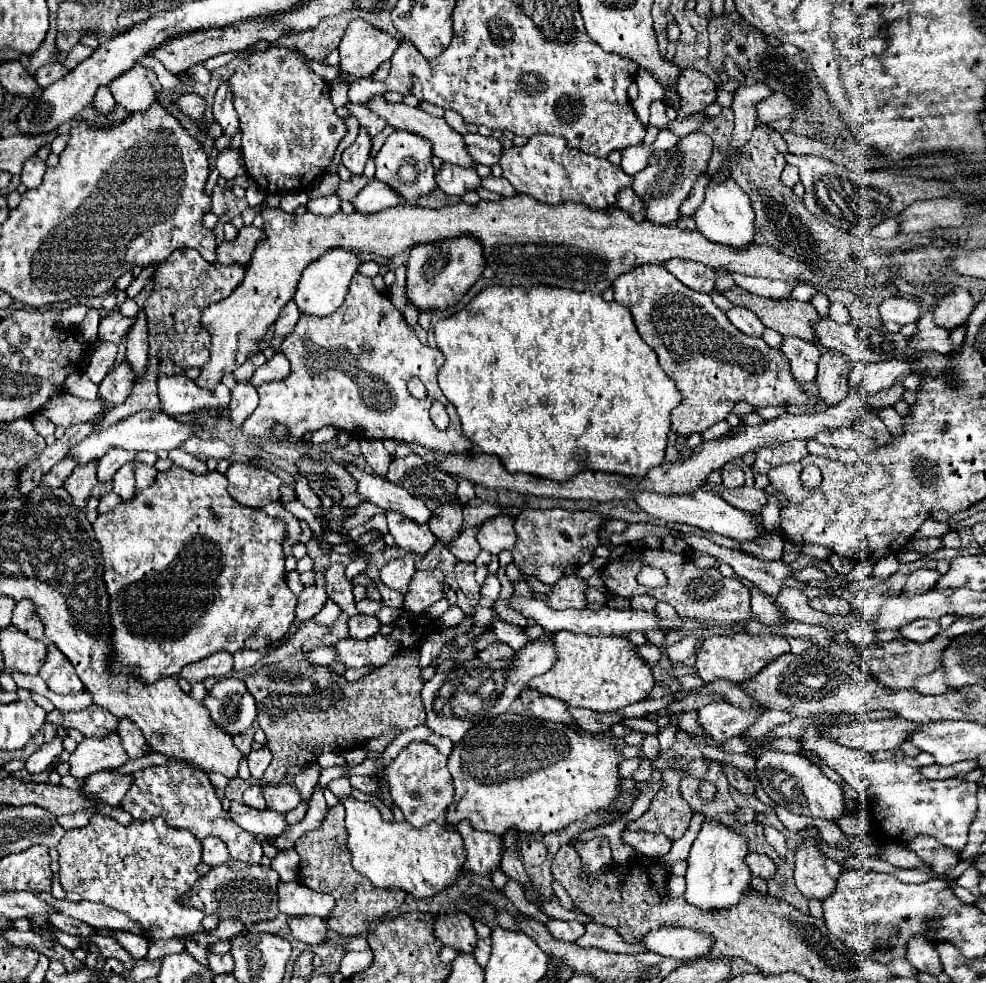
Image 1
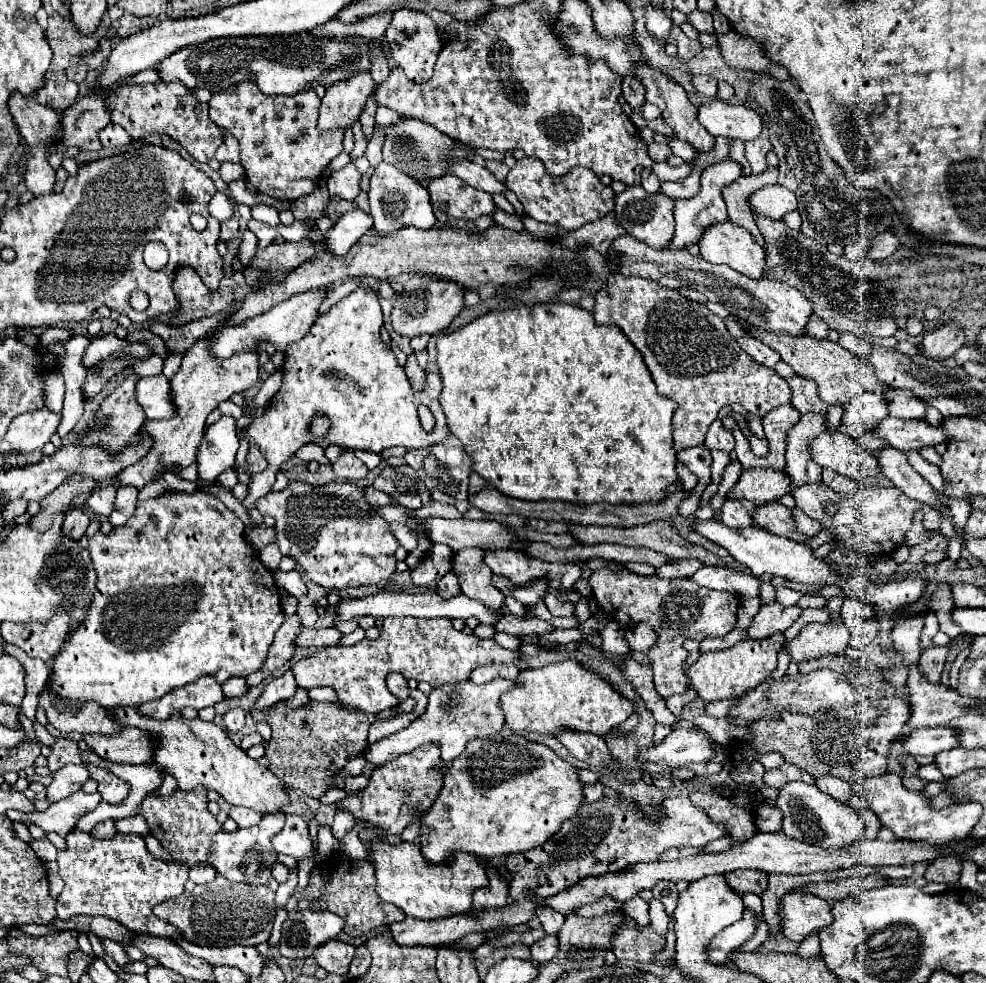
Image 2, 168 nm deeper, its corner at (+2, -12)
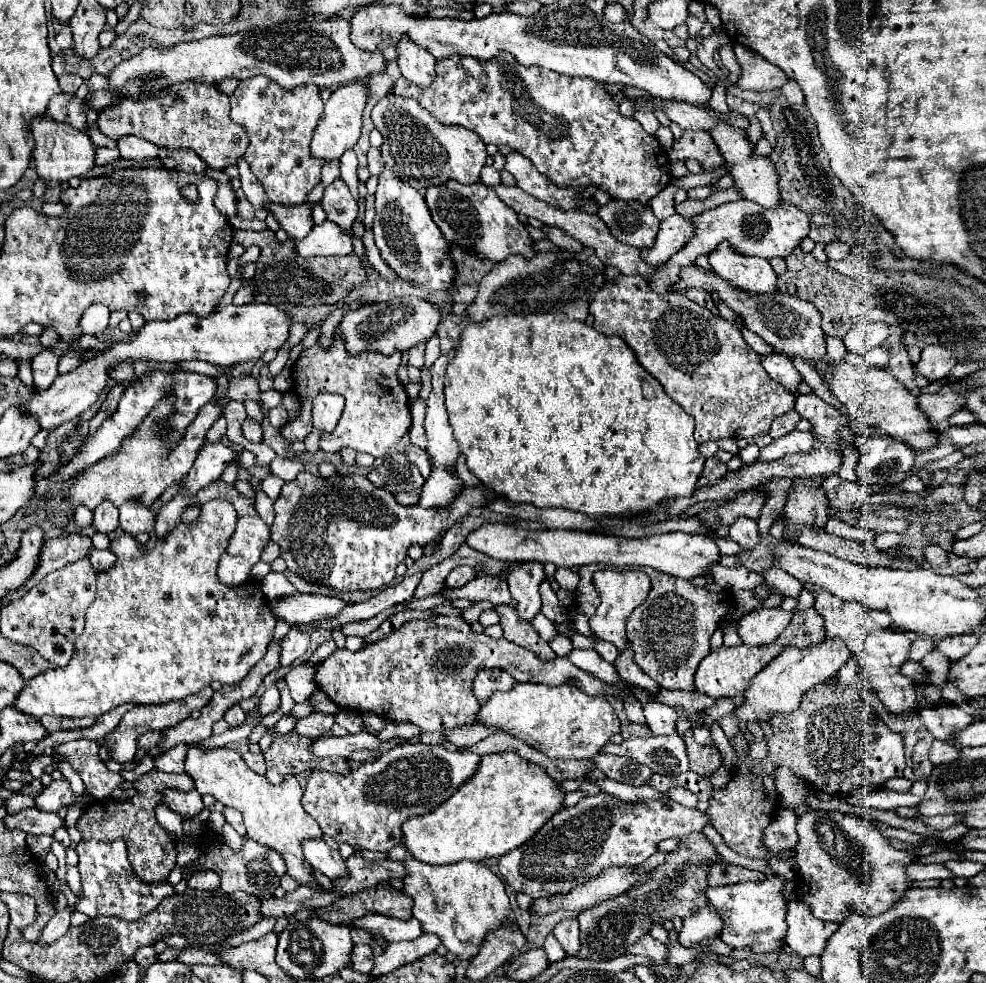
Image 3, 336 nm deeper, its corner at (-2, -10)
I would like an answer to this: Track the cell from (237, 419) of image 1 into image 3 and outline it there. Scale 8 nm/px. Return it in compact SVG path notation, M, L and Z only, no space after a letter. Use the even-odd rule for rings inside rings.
M205 442L197 454L197 460L191 472L185 476L181 490L195 494L197 488L203 488L205 484L211 484L213 480L217 480L235 458L237 458L237 452L231 446L223 442Z

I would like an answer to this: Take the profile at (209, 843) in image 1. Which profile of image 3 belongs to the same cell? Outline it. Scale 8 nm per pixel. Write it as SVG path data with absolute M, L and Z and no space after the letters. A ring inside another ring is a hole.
M201 870L195 872L187 884L189 888L197 888L197 890L215 890L219 886L219 876L213 870Z

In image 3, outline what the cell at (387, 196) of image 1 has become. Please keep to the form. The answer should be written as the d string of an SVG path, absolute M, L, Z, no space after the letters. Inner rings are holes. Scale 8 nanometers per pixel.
M327 220L313 226L305 240L297 242L301 258L309 256L349 256L353 254L353 230L345 230L339 224Z

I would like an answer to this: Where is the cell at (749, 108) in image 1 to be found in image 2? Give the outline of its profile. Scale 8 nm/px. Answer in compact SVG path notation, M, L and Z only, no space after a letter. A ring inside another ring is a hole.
M727 158L723 162L717 162L717 164L713 164L713 166L703 170L703 174L701 174L701 190L693 198L677 200L675 202L675 210L673 210L673 216L675 216L675 234L673 234L673 240L667 246L669 250L683 250L689 244L697 244L701 234L709 226L727 220L727 208L725 208L725 202L721 198L721 188L725 184L735 182L739 176L741 176L741 164L731 160L731 158Z

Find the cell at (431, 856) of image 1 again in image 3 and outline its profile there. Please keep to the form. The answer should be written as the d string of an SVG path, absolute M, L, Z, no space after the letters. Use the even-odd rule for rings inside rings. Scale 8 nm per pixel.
M407 858L403 864L407 874L403 876L401 892L413 898L413 918L423 924L423 932L437 934L443 946L461 960L471 960L487 932L515 920L505 884L485 864L457 862L449 866L429 866L415 858Z

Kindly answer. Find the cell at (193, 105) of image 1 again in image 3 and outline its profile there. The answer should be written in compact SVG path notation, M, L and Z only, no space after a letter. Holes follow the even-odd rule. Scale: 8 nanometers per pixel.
M181 82L181 86L155 92L153 96L125 100L103 110L97 124L99 130L113 140L133 134L163 148L193 148L201 160L215 170L237 164L237 156L243 156L249 144L245 130L229 120L229 98L221 94L217 86L205 86L199 82Z

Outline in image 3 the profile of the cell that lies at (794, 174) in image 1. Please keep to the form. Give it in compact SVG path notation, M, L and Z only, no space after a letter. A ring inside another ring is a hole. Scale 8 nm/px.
M751 200L721 204L693 218L693 224L695 224L695 238L689 244L685 244L683 250L673 254L671 260L663 264L661 272L657 272L655 280L649 282L649 286L655 292L669 292L669 286L679 278L679 266L693 264L699 254L709 254L721 240L729 240L733 248L737 248L737 252L745 256L759 256L769 260L773 256L787 258L791 250L799 246L801 238L809 234L809 218L805 216L805 212L801 212L801 208L797 208L795 204L785 204L783 200L775 208L763 208Z

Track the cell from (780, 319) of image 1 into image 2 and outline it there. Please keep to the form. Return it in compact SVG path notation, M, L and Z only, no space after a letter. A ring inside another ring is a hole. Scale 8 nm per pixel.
M749 326L749 330L753 332L755 338L765 342L769 348L777 350L781 354L781 360L787 362L799 376L813 380L817 384L819 398L825 400L827 404L847 406L849 402L853 402L855 396L859 396L863 392L883 394L887 390L885 382L881 382L873 374L873 366L869 366L869 362L857 358L853 352L845 350L843 346L839 346L831 340L815 340L811 336L797 336L795 338L795 336L787 336L787 334L763 332L763 330L757 330L753 326Z

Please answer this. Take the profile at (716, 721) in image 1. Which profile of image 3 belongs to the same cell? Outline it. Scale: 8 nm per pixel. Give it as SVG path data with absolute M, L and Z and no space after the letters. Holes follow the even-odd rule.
M675 732L671 736L649 736L649 738L629 738L621 744L605 744L601 752L611 752L617 756L633 758L649 766L655 774L683 774L689 770L687 746L683 738Z

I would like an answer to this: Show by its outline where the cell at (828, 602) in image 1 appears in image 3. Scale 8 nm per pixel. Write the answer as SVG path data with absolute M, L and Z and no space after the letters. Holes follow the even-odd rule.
M827 638L819 644L813 644L811 648L791 648L785 646L783 652L769 662L755 678L753 684L749 684L749 692L745 692L745 704L743 708L737 710L737 718L741 722L757 722L759 718L769 720L775 712L793 712L797 710L801 696L815 688L815 684L819 684L821 680L831 678L841 666L847 664L847 660L851 658L849 648L835 638Z

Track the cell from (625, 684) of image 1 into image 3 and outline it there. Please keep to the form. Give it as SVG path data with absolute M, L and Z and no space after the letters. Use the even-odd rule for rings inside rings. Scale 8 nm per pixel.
M515 682L509 692L495 692L479 710L479 722L483 726L499 726L507 734L521 738L523 742L541 748L543 754L549 758L593 758L599 750L609 742L613 734L619 732L619 718L613 706L607 702L605 696L591 696L575 684L535 684L535 682Z

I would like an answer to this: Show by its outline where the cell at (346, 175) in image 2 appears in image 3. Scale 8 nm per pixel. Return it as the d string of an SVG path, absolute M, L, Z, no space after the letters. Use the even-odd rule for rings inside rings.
M337 178L333 184L329 184L325 188L321 206L327 212L329 220L341 224L343 228L351 228L353 220L357 218L357 212L359 212L357 200L351 196L349 186L341 178Z

